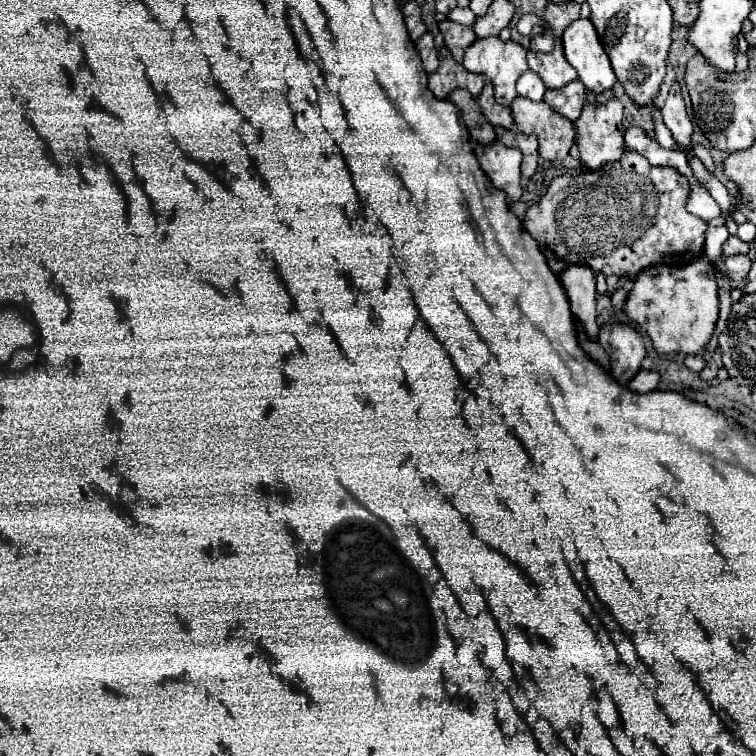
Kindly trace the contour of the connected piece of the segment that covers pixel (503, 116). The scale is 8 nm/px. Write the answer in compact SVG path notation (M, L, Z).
M486 82L482 94L478 96L478 104L482 108L482 114L486 116L486 120L492 126L502 126L502 128L514 128L514 118L512 118L512 110L506 106L500 106L494 100L494 90L492 90L492 82Z

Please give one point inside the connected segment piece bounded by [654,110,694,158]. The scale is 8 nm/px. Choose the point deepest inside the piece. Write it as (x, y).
(663, 137)

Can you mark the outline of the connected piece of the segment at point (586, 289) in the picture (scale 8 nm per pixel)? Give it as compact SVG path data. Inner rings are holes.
M568 266L562 274L562 284L566 288L572 314L580 320L582 328L586 330L586 336L590 340L596 340L598 322L596 322L596 280L594 280L594 272L588 266Z

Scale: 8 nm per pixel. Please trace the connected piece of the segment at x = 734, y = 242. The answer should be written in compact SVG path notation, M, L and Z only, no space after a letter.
M728 236L728 240L722 246L724 256L736 256L736 254L748 254L748 244L742 242L738 236Z

